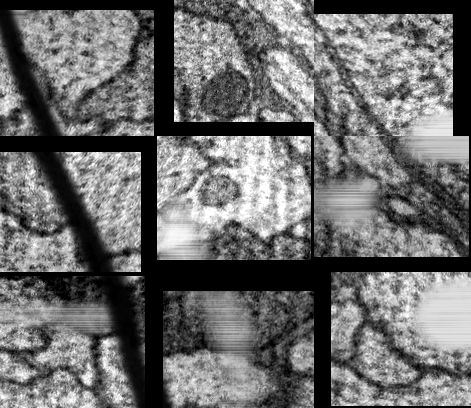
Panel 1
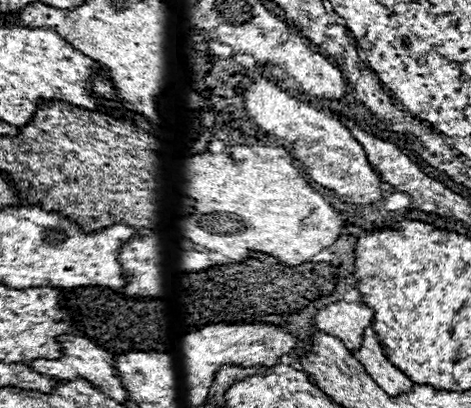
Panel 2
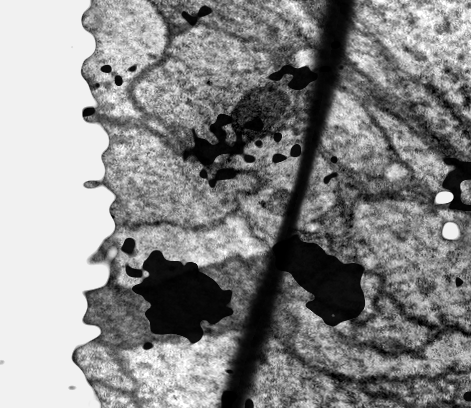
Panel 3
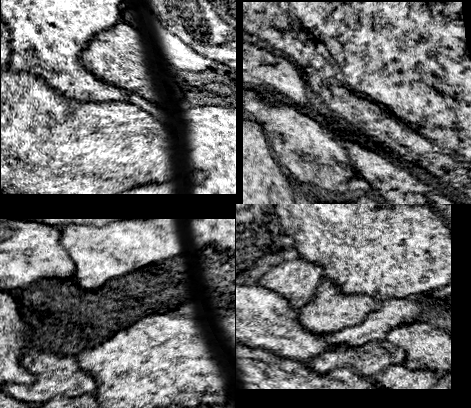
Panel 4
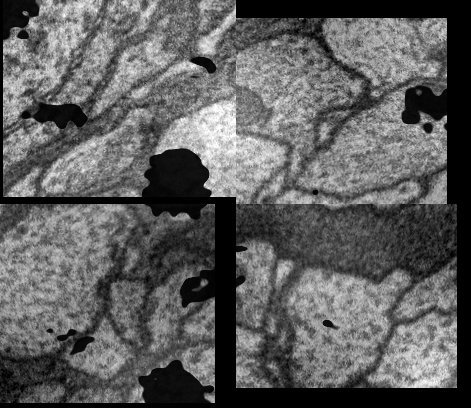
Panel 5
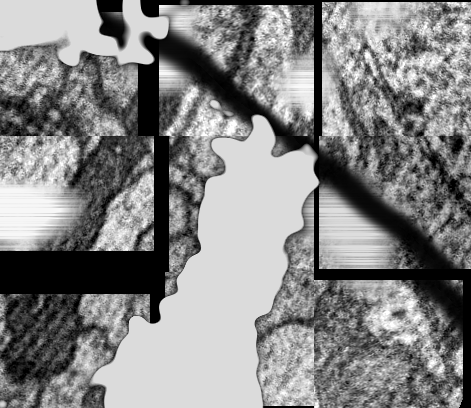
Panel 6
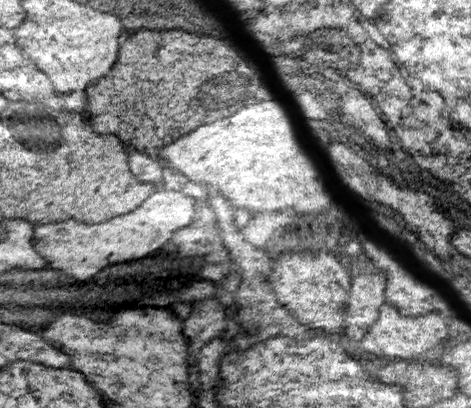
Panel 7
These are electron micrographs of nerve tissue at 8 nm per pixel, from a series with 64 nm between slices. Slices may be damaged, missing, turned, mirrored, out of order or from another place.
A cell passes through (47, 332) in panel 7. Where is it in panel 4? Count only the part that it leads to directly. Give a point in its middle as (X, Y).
(165, 357)

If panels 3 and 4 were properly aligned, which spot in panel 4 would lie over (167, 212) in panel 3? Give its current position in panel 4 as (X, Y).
(147, 170)

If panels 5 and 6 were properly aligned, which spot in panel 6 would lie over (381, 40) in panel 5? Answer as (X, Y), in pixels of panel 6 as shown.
(284, 379)

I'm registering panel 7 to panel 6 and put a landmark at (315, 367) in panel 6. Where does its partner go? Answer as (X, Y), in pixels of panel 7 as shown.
(99, 5)

